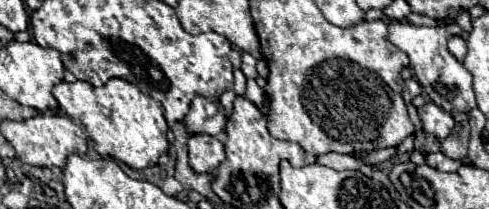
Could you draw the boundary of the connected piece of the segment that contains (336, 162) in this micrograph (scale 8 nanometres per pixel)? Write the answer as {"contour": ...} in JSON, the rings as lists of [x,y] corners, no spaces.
{"contour":[[[326,153],[326,155],[320,155],[316,161],[320,165],[330,167],[330,169],[336,169],[336,171],[340,171],[340,169],[360,169],[362,165],[366,165],[366,163],[362,163],[362,161],[358,161],[350,155],[340,155],[340,153]]]}

